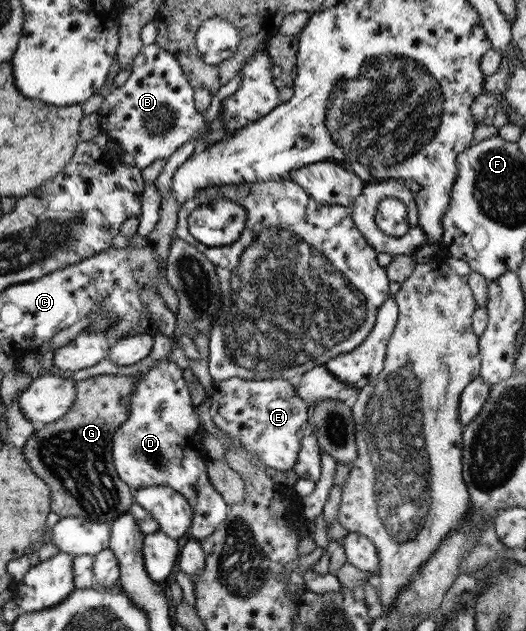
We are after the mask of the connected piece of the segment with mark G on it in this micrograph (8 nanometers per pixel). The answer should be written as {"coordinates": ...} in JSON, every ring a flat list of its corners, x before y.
{"coordinates":[[139,374,133,376,91,376,77,384,77,396,73,406,65,416,53,423,35,428,25,446,23,456,33,472,43,479,51,493,50,512,60,517,79,517,92,523,112,523,119,515,127,513,134,503,133,489,123,482,115,470,112,459,112,443,115,432,129,417,131,392,139,380]]}

